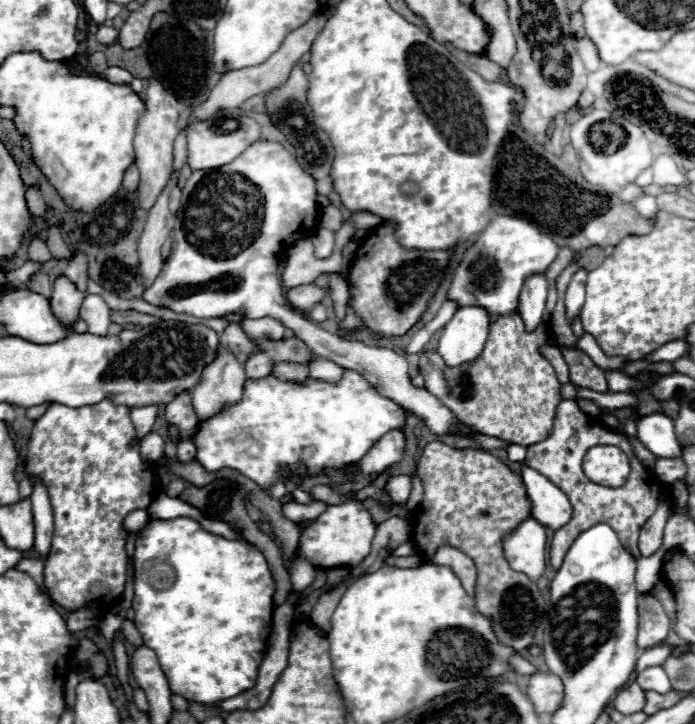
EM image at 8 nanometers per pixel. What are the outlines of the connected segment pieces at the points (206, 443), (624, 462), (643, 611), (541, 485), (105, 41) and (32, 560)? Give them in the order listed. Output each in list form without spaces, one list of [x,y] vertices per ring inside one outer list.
[[[344,369],[338,383],[310,377],[304,383],[294,383],[268,375],[262,379],[246,379],[242,399],[198,421],[192,441],[196,445],[196,461],[200,461],[204,469],[220,471],[228,467],[250,473],[250,479],[266,489],[280,477],[286,483],[292,481],[300,465],[306,467],[306,475],[352,465],[360,461],[384,433],[402,429],[404,423],[406,411],[392,399],[382,397],[352,369]]]
[[[596,445],[584,457],[584,473],[590,481],[606,487],[624,485],[630,475],[630,463],[622,449]]]
[[[642,593],[638,597],[638,613],[640,613],[638,647],[648,649],[654,645],[660,645],[672,627],[660,601],[650,593]]]
[[[526,465],[522,467],[520,477],[524,481],[524,487],[532,505],[532,513],[530,513],[532,519],[552,529],[560,529],[570,521],[572,505],[568,497],[552,481],[548,481],[542,473]]]
[[[100,25],[98,31],[96,31],[96,41],[102,43],[102,45],[112,45],[116,39],[118,39],[118,31],[110,25]]]
[[[24,557],[20,563],[16,565],[16,569],[20,569],[20,571],[24,571],[24,573],[28,573],[42,589],[44,589],[44,583],[42,583],[42,579],[44,579],[44,575],[42,575],[42,567],[44,567],[44,559],[42,557]]]

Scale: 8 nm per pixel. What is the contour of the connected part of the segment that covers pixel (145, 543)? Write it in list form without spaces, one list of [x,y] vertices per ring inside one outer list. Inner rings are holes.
[[[174,517],[174,519],[148,519],[148,523],[138,531],[136,535],[136,545],[134,551],[134,598],[132,599],[132,609],[136,611],[136,617],[134,617],[134,623],[144,639],[144,645],[148,645],[150,649],[156,651],[158,655],[158,661],[162,665],[162,671],[170,683],[170,689],[172,693],[178,693],[182,695],[184,699],[188,701],[196,701],[196,703],[208,703],[208,705],[216,705],[220,703],[222,699],[228,699],[228,697],[234,697],[246,689],[250,689],[254,683],[256,683],[256,669],[264,657],[264,651],[266,651],[266,643],[268,643],[268,635],[270,635],[270,629],[272,629],[272,595],[274,595],[274,581],[272,581],[272,575],[270,575],[270,569],[264,561],[264,555],[250,543],[246,541],[232,541],[232,539],[224,539],[220,535],[214,535],[210,531],[206,531],[200,523],[196,523],[192,517]],[[156,565],[168,565],[172,571],[174,571],[174,577],[170,581],[168,587],[158,587],[152,581],[152,575],[150,571],[146,569],[154,569],[156,571]]]

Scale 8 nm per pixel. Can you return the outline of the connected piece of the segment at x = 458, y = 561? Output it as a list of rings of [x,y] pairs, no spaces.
[[[444,545],[440,549],[436,549],[436,553],[430,557],[430,561],[434,565],[446,565],[450,567],[456,577],[460,579],[462,587],[466,589],[468,595],[474,595],[474,585],[476,585],[476,565],[474,561],[464,555],[460,549],[456,547],[450,547],[450,545]]]

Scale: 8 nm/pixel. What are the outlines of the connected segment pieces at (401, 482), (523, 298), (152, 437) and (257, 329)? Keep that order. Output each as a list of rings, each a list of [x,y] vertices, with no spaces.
[[[398,475],[390,477],[386,483],[386,493],[390,493],[390,501],[394,505],[405,505],[409,496],[412,483],[408,475]]]
[[[532,275],[526,279],[520,293],[518,313],[528,331],[534,331],[540,325],[544,305],[546,305],[546,295],[548,295],[548,285],[544,275]]]
[[[148,433],[140,439],[140,455],[150,465],[156,465],[164,457],[164,439],[158,433]]]
[[[272,317],[242,319],[240,327],[248,335],[248,339],[252,339],[252,341],[258,341],[258,339],[264,339],[264,337],[268,337],[268,339],[282,339],[284,331],[286,331],[286,327],[280,321],[272,319]]]

